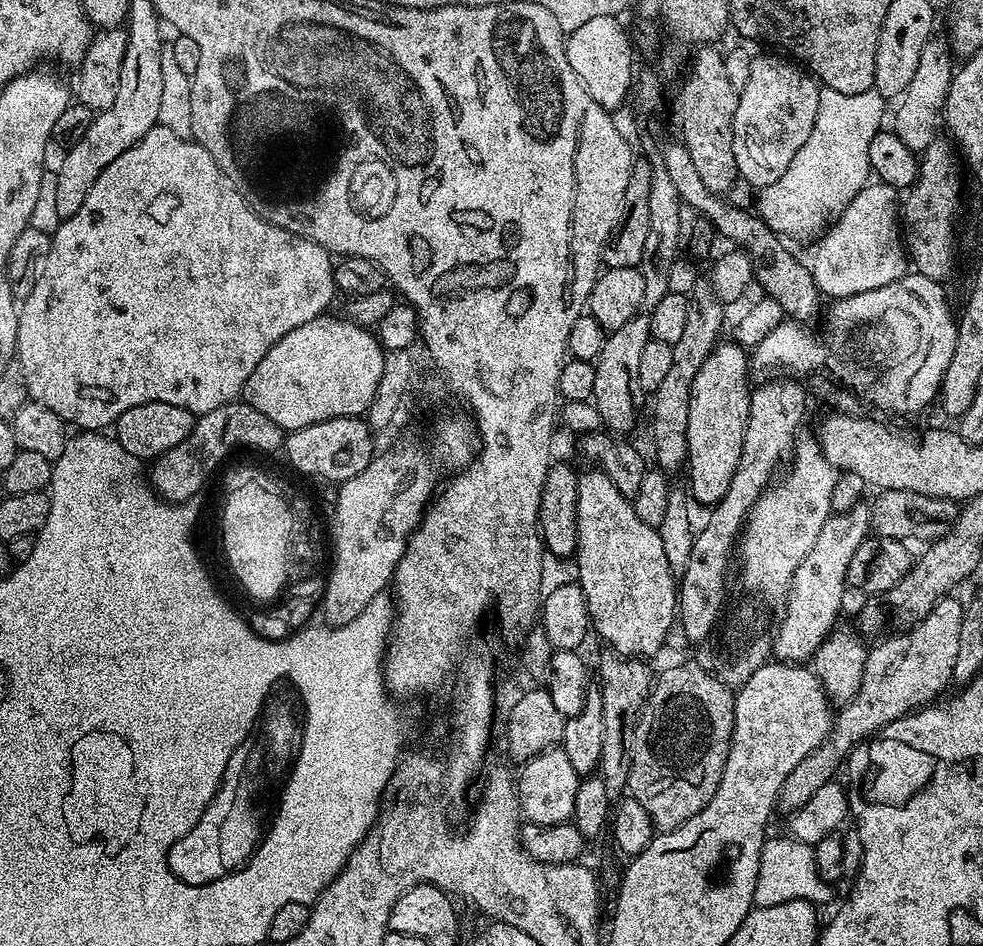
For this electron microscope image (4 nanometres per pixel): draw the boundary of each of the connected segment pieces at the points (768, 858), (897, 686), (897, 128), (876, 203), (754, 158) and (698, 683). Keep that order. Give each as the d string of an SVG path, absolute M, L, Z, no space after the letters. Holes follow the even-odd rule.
M785 838L785 840L765 839L762 846L762 858L758 862L758 882L754 882L754 905L758 908L778 906L791 900L809 900L811 904L823 906L832 896L833 885L821 878L818 866L814 862L813 845L804 844L801 840Z
M956 598L938 601L934 610L930 610L911 628L897 631L897 636L885 635L876 642L881 644L868 648L866 670L862 674L858 694L841 707L844 708L841 712L839 709L835 713L832 733L825 738L822 746L802 758L802 762L790 770L790 778L782 782L782 790L776 799L777 809L781 813L791 814L806 806L806 802L810 802L822 786L833 783L835 776L832 775L842 768L853 751L890 726L890 722L929 707L949 691L948 684L953 683L954 662L958 659L958 634L962 630L966 611L965 605L952 599Z
M933 38L922 46L922 58L918 58L918 70L914 70L914 79L906 86L904 95L899 97L896 117L890 120L891 131L895 132L910 150L922 154L937 139L936 124L941 123L946 94L954 75L954 57L947 39ZM953 63L953 64L952 64Z
M880 181L865 184L839 213L819 244L810 269L823 297L830 300L852 297L888 286L909 273L910 261L900 227L899 191Z
M766 56L753 59L750 79L739 91L738 110L734 116L734 160L737 175L757 190L773 185L786 172L794 155L802 148L817 120L819 83L799 65L788 63L780 58Z
M676 664L655 677L652 692L634 734L627 791L631 799L646 806L653 825L660 832L681 828L687 820L694 818L694 814L706 807L710 798L714 798L714 790L718 790L730 750L735 705L733 689L716 674L711 671L708 673L700 664Z

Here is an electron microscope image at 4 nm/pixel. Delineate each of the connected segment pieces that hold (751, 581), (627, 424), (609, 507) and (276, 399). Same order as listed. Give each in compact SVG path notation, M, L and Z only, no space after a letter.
M801 435L796 440L791 464L788 476L781 475L769 484L758 502L754 502L738 541L739 578L745 578L748 587L769 594L788 592L794 570L802 566L806 554L810 554L810 546L814 546L814 538L818 538L818 530L833 515L830 494L834 494L838 470L826 462L815 435Z
M639 312L625 325L609 333L599 358L594 362L596 370L592 404L606 424L604 426L613 433L626 434L624 432L632 429L636 422L640 396L644 392L638 382L639 359L642 358L643 347L650 339L649 315Z
M588 470L592 472L581 471L578 476L578 510L576 511L576 554L574 563L576 563L576 572L580 589L584 592L586 606L588 607L588 619L594 632L597 632L602 639L608 643L607 647L618 656L625 658L649 658L656 656L660 652L660 647L664 644L664 639L668 636L668 631L674 628L678 620L678 580L674 575L670 562L666 562L666 553L662 547L662 538L659 531L653 525L642 522L638 518L635 503L625 493L614 486L614 482L605 472L599 470Z
M332 315L314 318L278 338L246 382L243 399L280 428L305 428L343 416L363 417L374 402L385 349L369 329Z

